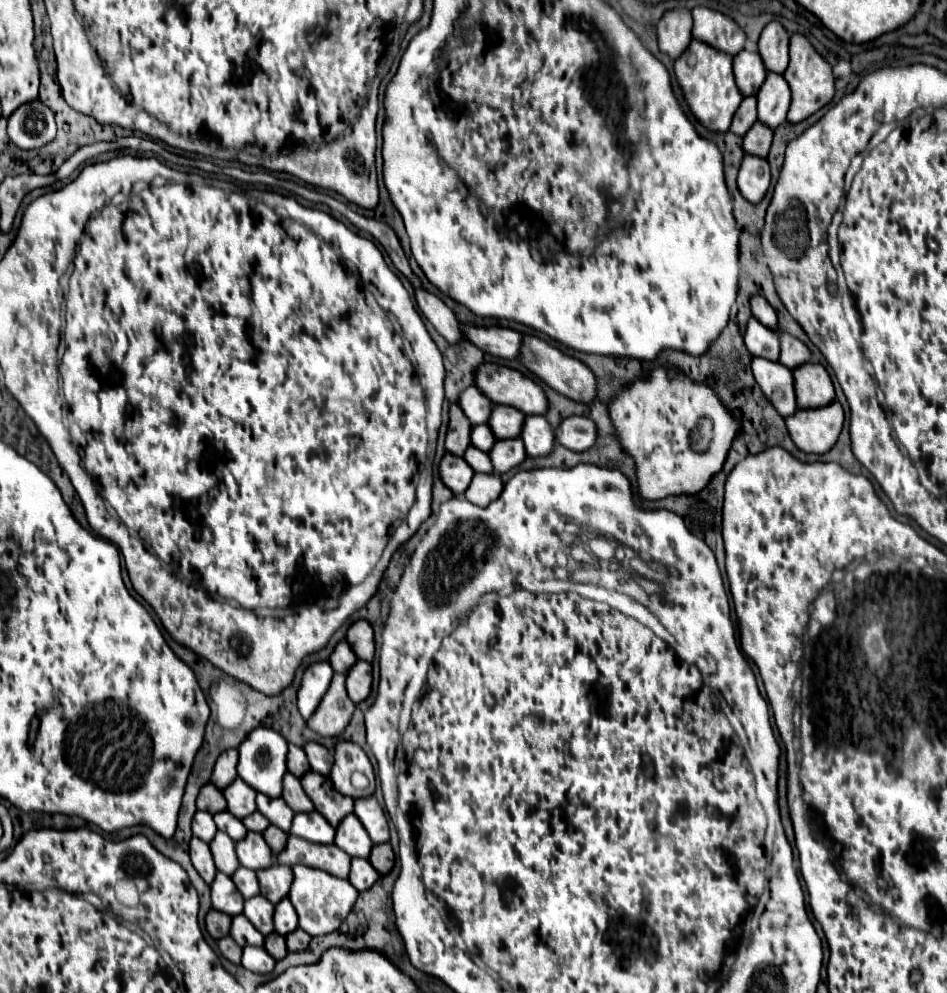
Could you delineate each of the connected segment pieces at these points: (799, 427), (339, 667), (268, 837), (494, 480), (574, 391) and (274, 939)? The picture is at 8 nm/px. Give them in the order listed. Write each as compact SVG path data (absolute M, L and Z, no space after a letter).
M838 402L816 408L816 410L796 410L796 414L786 418L786 428L798 450L806 454L826 454L842 430L844 410Z
M346 640L338 642L334 652L330 654L330 664L334 668L334 672L340 672L340 674L348 674L348 670L356 664L356 654L352 652L352 648L348 646Z
M268 826L268 830L264 832L264 840L268 842L268 846L272 848L274 854L280 854L280 850L284 850L284 846L286 846L288 834L276 826Z
M474 474L474 478L472 478L468 490L464 492L464 496L472 504L484 508L500 496L502 488L504 488L504 484L502 484L498 474Z
M522 336L522 346L520 346L518 360L532 374L536 374L544 384L548 384L552 390L560 392L566 398L588 404L596 396L596 378L594 378L594 374L588 368L584 368L584 364L580 360L562 354L558 348L554 348L552 344L540 340L538 336Z
M272 932L270 936L266 936L264 948L266 948L268 954L272 954L272 958L276 958L276 960L280 960L280 958L284 958L284 956L288 954L284 936L280 936L280 934L276 934L276 932Z

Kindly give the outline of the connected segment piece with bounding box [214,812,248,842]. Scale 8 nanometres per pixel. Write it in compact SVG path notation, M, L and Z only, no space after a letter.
M218 812L218 814L214 816L214 822L216 822L218 830L226 832L234 842L238 842L240 838L244 838L246 832L248 832L246 826L244 826L238 818L234 818L232 814L228 814L228 812Z

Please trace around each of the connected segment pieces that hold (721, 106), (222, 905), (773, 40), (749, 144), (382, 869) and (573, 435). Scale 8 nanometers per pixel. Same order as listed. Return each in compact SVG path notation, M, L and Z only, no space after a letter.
M692 40L688 50L674 62L674 74L692 116L710 132L728 132L732 116L742 102L742 94L736 90L734 82L732 56L714 50L712 46L706 46L698 40Z
M216 874L214 882L210 884L210 894L212 894L212 908L218 912L224 912L228 916L238 916L242 914L244 900L240 898L240 892L236 890L234 882L226 874Z
M770 22L764 28L758 46L760 46L760 58L768 72L784 74L788 66L788 42L790 36L778 22Z
M756 122L748 130L742 148L744 148L746 154L766 158L768 150L770 150L770 144L772 144L772 130L768 130L768 126L760 126L760 122Z
M386 842L386 844L376 844L376 846L372 848L368 860L370 860L372 866L378 870L378 874L384 876L384 874L388 874L388 872L392 870L392 866L394 866L394 852L392 852L392 848L390 848L388 842Z
M568 416L554 428L554 438L572 452L584 452L596 440L596 426L592 426L592 420L586 416Z

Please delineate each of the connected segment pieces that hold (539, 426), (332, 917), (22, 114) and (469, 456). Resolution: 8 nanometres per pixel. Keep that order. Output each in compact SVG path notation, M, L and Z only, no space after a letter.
M526 416L520 432L528 456L546 456L554 448L552 426L544 416Z
M298 864L292 870L294 870L294 882L292 882L288 898L294 910L298 912L298 926L306 930L310 936L324 936L338 930L342 920L352 910L358 898L358 890L348 880L338 880L336 876L316 870L316 868L306 868Z
M40 100L22 104L8 118L8 136L22 150L46 146L56 136L52 110L48 110L48 106L44 106Z
M468 446L468 450L462 454L462 458L466 460L466 464L474 470L474 472L492 472L492 464L486 452L476 450L474 446Z

